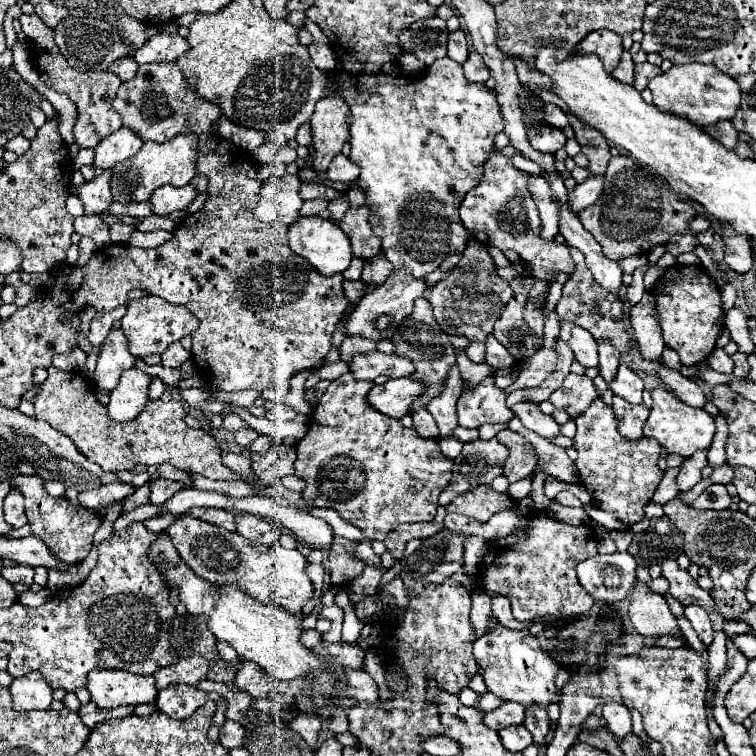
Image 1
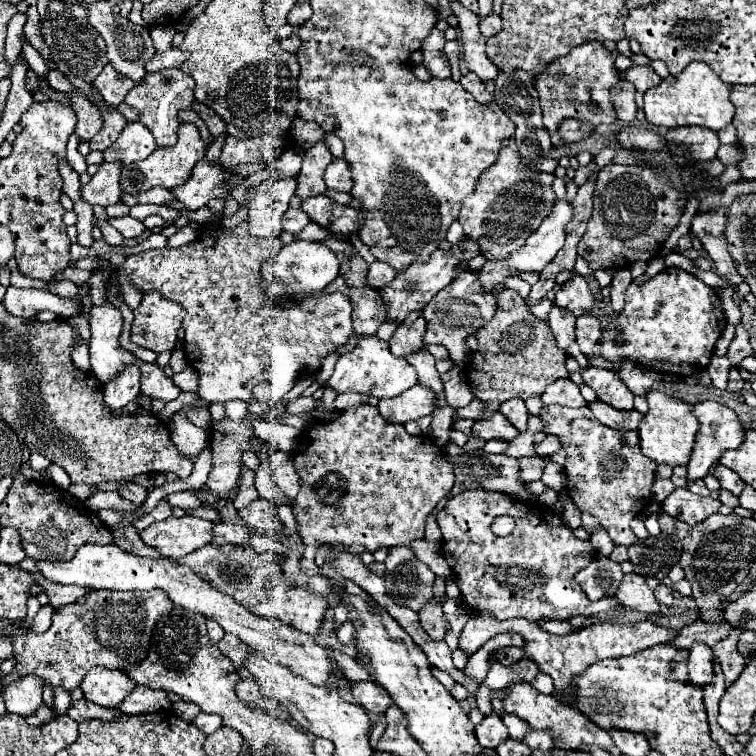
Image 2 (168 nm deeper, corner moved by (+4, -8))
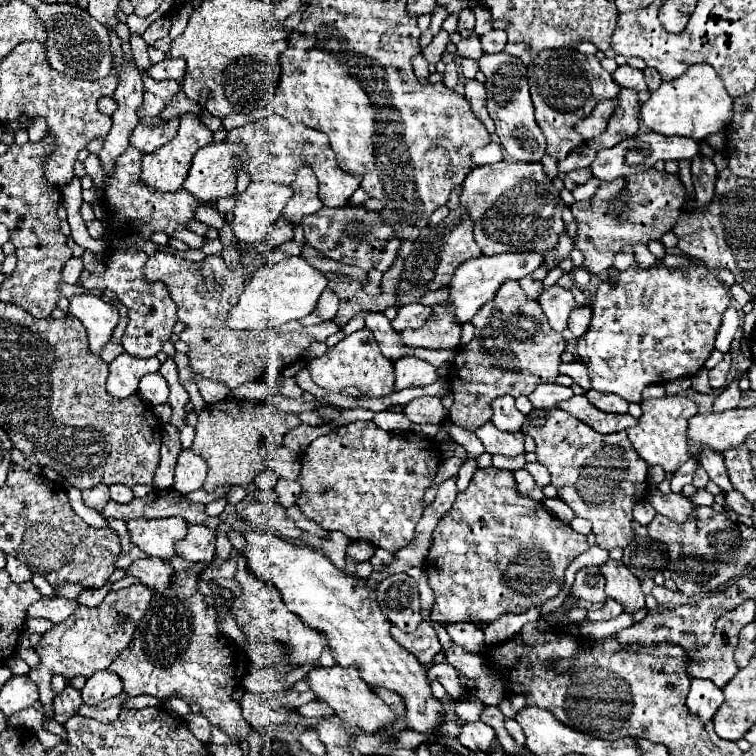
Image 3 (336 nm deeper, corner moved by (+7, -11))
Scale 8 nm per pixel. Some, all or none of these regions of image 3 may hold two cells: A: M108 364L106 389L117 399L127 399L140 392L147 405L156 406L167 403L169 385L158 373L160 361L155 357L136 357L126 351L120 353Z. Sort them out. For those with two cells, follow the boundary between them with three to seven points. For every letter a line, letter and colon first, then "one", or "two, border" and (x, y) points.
A: two, border (157, 372), (146, 374), (139, 381), (139, 391)

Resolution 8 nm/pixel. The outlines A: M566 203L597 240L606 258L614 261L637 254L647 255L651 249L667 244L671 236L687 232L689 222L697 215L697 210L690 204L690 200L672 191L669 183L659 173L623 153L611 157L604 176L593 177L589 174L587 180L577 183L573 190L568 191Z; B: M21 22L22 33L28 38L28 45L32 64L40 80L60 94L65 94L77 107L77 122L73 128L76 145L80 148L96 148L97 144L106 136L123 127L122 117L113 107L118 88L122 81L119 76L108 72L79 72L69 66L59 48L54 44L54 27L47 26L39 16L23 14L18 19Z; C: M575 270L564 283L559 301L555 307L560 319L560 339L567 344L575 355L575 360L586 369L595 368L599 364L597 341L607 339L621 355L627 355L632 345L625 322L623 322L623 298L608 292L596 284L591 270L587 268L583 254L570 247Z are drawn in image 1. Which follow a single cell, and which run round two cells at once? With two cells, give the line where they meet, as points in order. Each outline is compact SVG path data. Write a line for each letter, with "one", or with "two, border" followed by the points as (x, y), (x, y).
A: two, border (604, 176), (602, 190), (598, 198), (577, 214)
B: one
C: two, border (560, 320), (568, 319), (584, 327), (596, 341)

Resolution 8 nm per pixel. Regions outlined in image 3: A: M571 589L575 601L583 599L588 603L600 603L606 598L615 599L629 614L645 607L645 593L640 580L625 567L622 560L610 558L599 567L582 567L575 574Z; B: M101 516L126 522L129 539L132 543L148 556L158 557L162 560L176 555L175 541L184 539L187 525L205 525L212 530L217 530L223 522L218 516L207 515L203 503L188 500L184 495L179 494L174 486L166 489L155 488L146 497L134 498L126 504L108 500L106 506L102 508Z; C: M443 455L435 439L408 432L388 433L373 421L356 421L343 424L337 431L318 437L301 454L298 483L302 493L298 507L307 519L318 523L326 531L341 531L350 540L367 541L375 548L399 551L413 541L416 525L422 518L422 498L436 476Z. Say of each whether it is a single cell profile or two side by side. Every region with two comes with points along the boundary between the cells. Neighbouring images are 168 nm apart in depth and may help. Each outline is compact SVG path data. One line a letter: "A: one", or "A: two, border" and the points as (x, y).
A: two, border (599, 567), (604, 578), (604, 594), (607, 597)
B: two, border (124, 521), (141, 517), (175, 516), (181, 517), (188, 524)
C: one

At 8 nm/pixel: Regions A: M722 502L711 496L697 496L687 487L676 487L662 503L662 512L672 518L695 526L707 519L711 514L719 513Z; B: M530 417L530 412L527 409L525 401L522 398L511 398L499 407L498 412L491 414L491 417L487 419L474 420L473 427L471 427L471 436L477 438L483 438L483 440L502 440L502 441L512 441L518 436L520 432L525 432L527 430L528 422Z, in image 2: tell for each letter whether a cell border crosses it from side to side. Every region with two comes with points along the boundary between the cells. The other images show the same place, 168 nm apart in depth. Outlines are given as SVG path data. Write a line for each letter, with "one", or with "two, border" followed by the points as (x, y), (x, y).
A: one
B: two, border (499, 411), (508, 421), (519, 432)

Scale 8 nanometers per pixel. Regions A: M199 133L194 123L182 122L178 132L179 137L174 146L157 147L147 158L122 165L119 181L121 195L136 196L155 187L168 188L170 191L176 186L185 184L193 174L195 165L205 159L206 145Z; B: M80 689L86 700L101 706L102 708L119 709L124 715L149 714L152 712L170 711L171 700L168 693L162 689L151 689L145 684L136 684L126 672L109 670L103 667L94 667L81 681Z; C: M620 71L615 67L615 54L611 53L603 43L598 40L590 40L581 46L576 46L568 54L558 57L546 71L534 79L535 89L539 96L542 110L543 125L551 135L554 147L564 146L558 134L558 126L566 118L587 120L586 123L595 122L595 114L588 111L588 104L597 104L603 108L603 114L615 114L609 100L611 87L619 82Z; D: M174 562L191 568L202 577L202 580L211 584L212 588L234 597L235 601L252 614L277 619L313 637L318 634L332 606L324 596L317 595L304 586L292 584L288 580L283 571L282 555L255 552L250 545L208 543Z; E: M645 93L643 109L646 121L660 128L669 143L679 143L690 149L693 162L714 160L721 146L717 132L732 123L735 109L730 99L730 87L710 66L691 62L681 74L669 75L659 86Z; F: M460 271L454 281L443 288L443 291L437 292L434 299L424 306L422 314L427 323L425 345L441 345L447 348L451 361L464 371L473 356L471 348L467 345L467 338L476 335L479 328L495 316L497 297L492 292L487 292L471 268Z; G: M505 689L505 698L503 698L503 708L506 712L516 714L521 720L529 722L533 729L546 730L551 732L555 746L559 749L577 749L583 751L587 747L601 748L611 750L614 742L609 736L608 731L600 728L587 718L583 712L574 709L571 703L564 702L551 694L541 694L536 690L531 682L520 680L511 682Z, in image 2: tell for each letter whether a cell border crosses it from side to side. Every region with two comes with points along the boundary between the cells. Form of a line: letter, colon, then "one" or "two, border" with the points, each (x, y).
A: one
B: two, border (136, 684), (118, 706), (119, 708)
C: one
D: one
E: two, border (662, 132), (686, 125), (708, 127), (716, 132)
F: one
G: one

